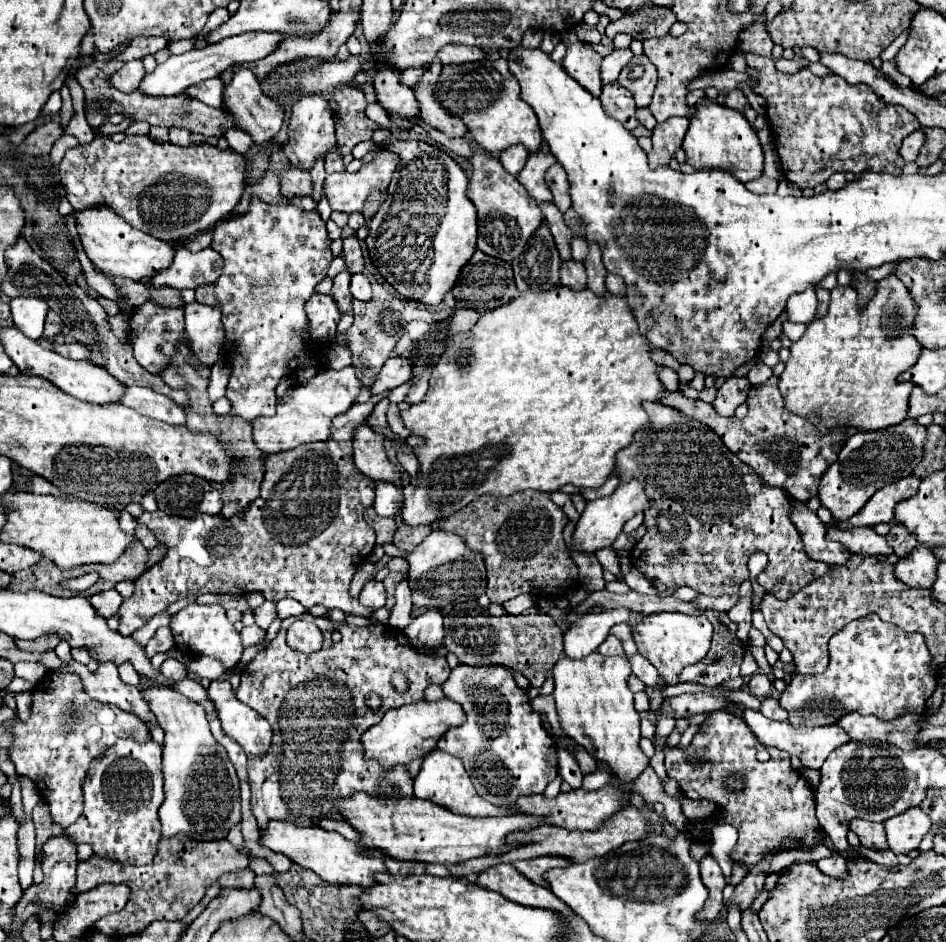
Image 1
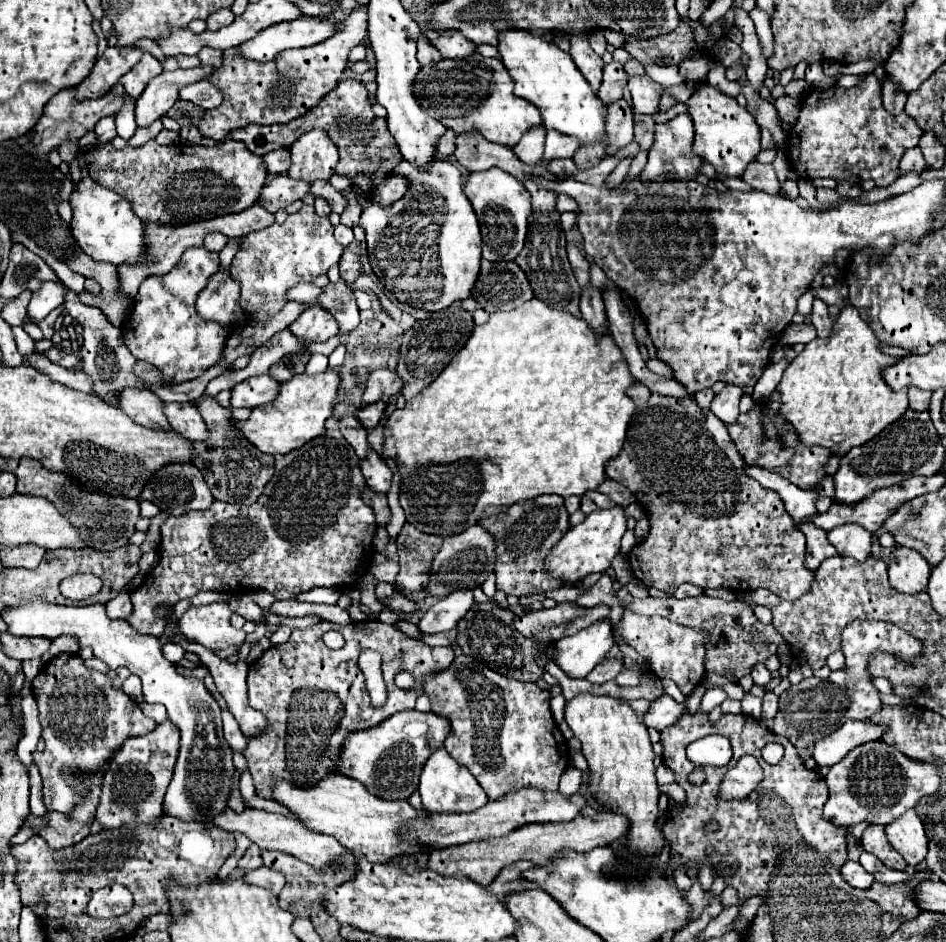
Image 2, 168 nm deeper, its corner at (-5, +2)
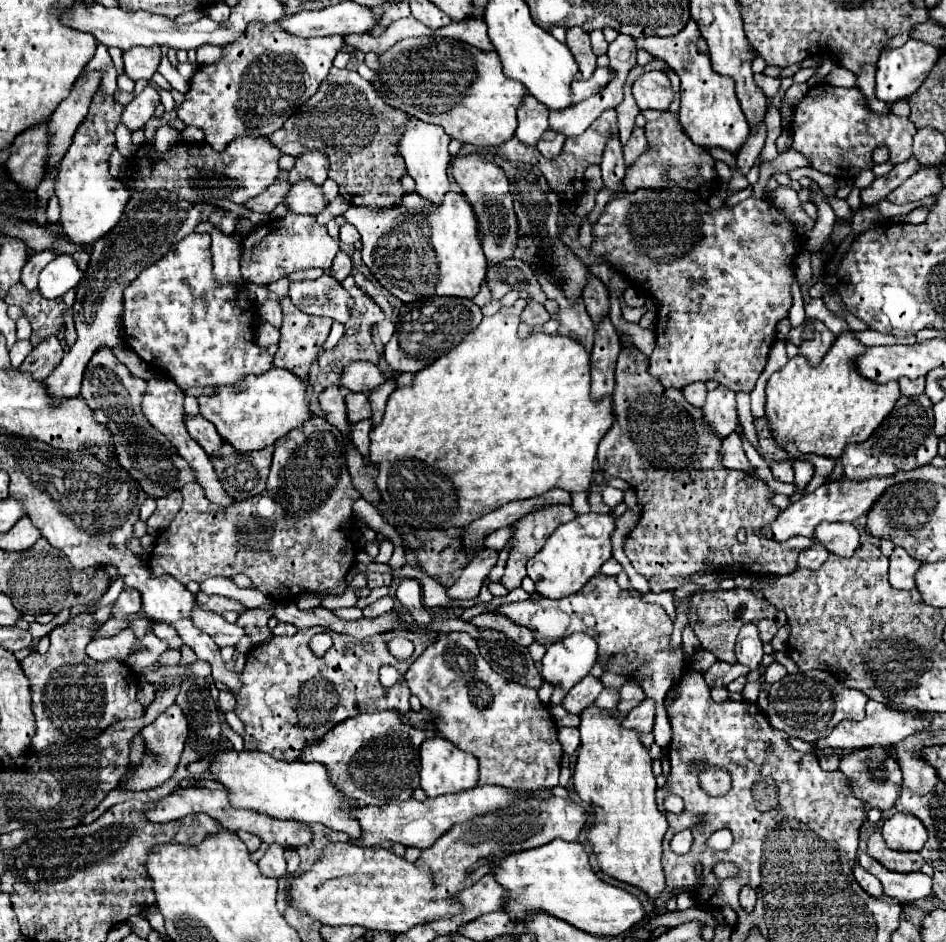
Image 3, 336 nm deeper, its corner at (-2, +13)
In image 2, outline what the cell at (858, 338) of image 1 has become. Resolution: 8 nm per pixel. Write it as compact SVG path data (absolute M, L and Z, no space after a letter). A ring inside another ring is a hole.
M848 303L836 315L832 333L810 341L786 367L778 383L782 393L780 413L798 429L804 445L822 445L836 455L844 455L848 449L870 441L906 413L906 389L892 391L882 379L882 369L898 359L878 349L874 331L862 321L858 309Z

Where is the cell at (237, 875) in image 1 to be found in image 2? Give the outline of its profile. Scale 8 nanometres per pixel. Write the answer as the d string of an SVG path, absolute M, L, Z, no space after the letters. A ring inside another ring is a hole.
M250 845L248 851L242 855L242 859L238 861L240 869L258 869L262 865L262 857L260 857L260 847L258 845Z

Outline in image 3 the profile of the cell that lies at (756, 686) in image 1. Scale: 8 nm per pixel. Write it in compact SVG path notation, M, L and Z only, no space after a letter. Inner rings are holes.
M747 624L737 638L735 644L735 656L739 664L749 666L751 670L755 670L761 664L763 658L763 642L759 638L759 630L755 628L755 624Z

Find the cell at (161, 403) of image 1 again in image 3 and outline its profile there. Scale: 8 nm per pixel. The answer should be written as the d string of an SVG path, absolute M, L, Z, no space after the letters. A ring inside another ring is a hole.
M187 416L185 418L187 424L187 432L191 434L191 438L195 442L199 442L199 446L211 456L215 458L215 454L219 454L219 446L223 444L223 440L219 438L215 426L211 426L211 422L207 422L203 416Z

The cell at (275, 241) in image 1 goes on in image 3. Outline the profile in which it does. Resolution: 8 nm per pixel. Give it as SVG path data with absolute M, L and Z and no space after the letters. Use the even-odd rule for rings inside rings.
M287 212L287 216L281 218L277 224L261 226L245 238L241 254L241 274L247 282L257 282L267 286L297 270L307 270L307 268L329 270L337 252L339 252L339 242L327 234L325 226L317 224L315 216Z

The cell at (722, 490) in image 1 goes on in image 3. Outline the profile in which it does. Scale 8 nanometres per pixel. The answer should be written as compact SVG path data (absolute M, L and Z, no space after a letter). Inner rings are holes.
M637 348L621 350L615 370L615 392L613 392L613 414L615 422L611 430L599 442L597 462L601 462L601 472L605 476L623 478L639 498L643 506L641 520L627 536L623 550L631 560L637 574L645 576L649 582L649 592L675 590L689 582L689 576L701 570L709 572L739 572L747 576L783 576L797 568L797 556L807 546L813 546L811 538L791 538L787 542L775 542L757 536L763 524L773 522L779 510L771 504L771 490L751 474L739 470L727 470L721 464L721 438L709 432L703 422L699 408L689 406L681 390L663 388L663 384L647 372L649 358ZM739 528L747 530L747 542L739 544L735 534Z

